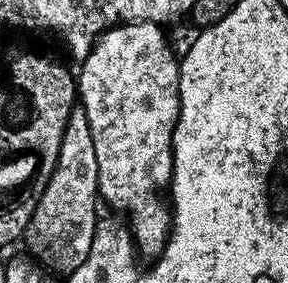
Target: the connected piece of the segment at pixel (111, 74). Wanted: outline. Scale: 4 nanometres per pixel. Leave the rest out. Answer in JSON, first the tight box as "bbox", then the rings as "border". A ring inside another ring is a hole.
{"bbox":[76,22,179,258],"border":[[[140,22],[139,24],[118,24],[114,28],[108,28],[94,42],[94,48],[86,55],[86,59],[81,61],[79,71],[76,76],[76,92],[80,97],[80,104],[87,111],[88,126],[91,127],[92,141],[96,152],[96,165],[99,166],[98,195],[104,201],[107,200],[114,208],[126,208],[125,219],[131,236],[134,238],[134,247],[139,253],[142,252],[151,258],[161,256],[167,240],[170,238],[172,227],[172,208],[164,199],[164,189],[169,185],[170,176],[174,173],[174,127],[178,121],[178,65],[179,61],[174,60],[174,52],[170,49],[170,44],[166,41],[166,36],[159,25],[152,22]]]}

